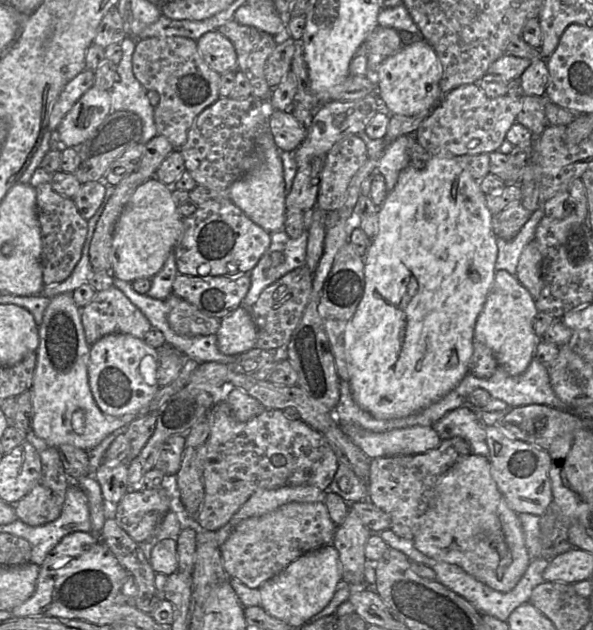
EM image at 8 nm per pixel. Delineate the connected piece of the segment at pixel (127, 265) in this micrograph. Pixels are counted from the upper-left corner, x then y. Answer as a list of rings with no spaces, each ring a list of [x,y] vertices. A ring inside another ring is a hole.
[[[155,177],[147,179],[134,191],[116,222],[110,251],[112,276],[130,283],[141,278],[151,279],[161,270],[171,250],[175,250],[182,234],[183,223],[171,188]]]

